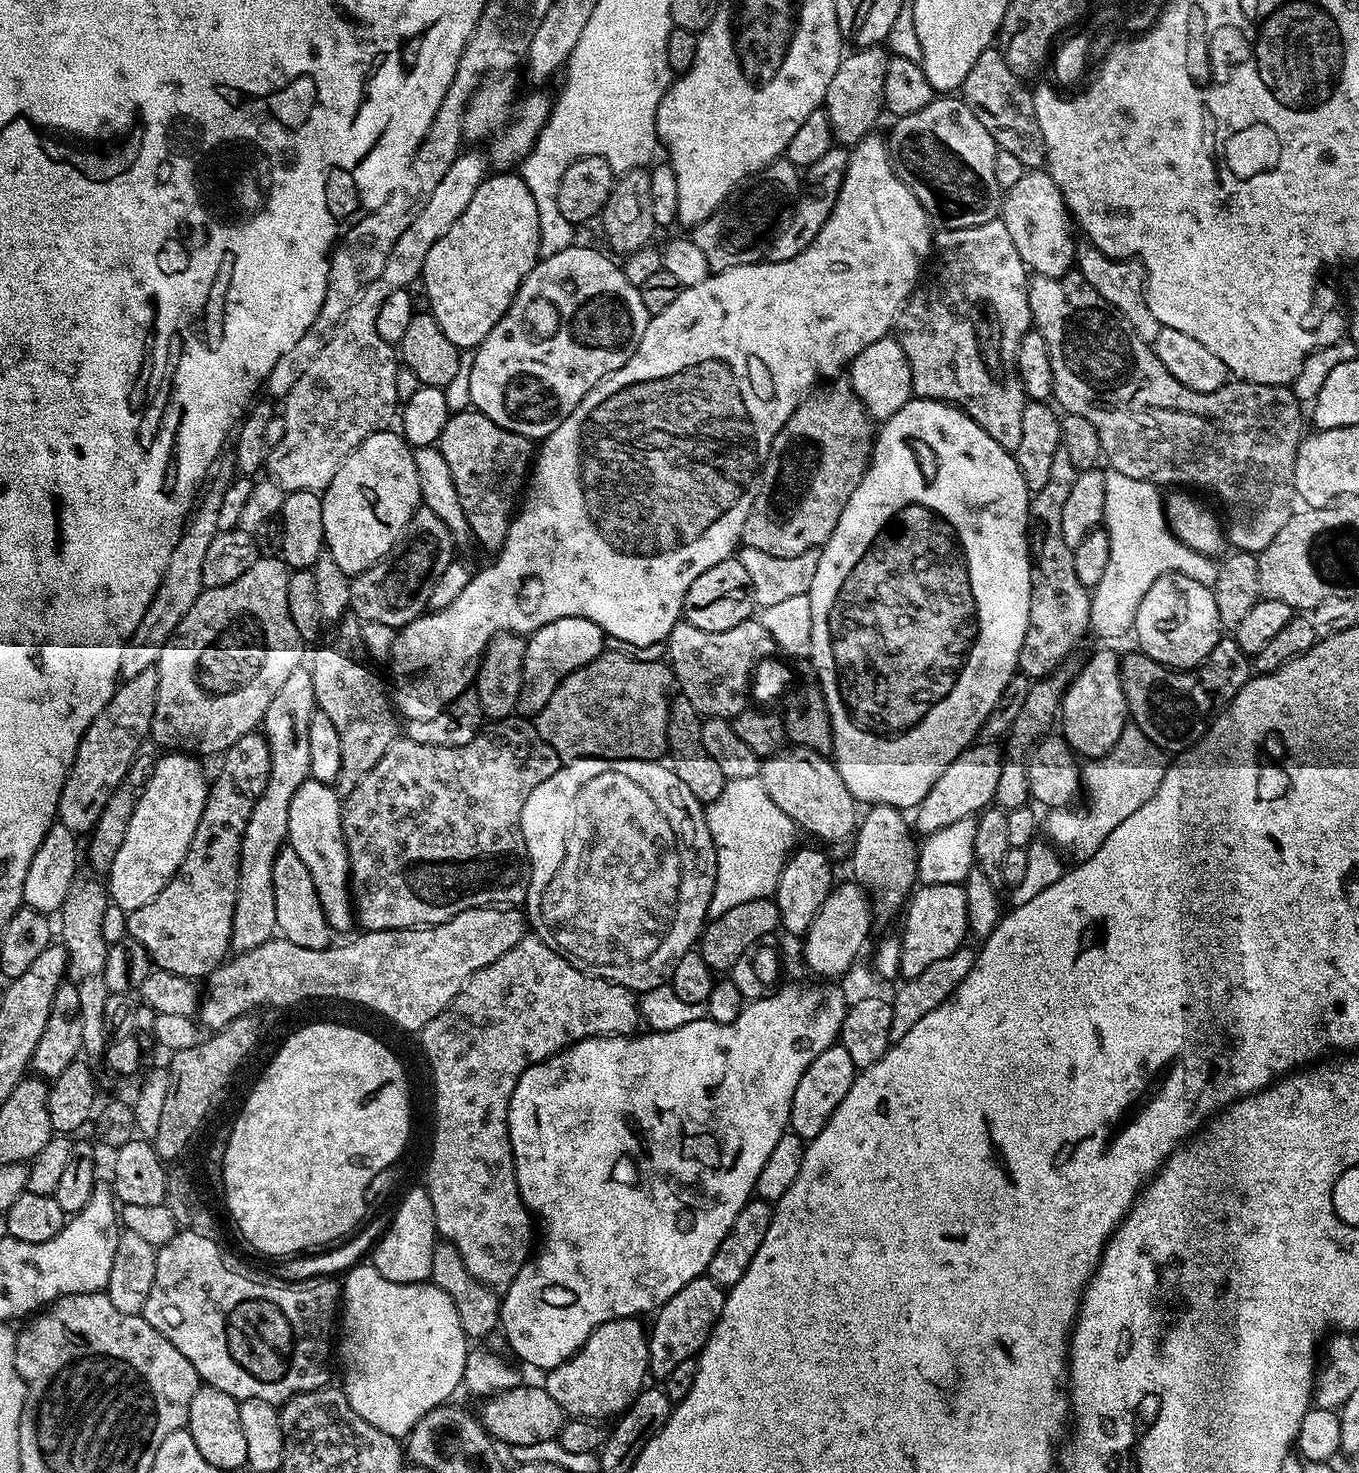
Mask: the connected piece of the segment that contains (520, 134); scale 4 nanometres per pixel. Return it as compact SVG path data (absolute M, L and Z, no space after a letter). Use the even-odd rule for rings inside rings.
M481 83L468 99L468 105L464 108L464 134L470 141L484 140L492 136L492 141L486 147L486 155L491 167L496 170L512 170L517 167L536 145L538 134L548 121L548 113L551 112L553 101L548 100L544 92L532 92L524 96L515 104L512 101L512 88L508 84Z

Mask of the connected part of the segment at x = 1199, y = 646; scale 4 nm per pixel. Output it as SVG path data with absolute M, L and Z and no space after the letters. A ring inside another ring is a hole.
M1177 572L1158 578L1158 582L1154 582L1154 586L1142 594L1142 602L1138 602L1132 623L1132 632L1140 643L1137 644L1139 651L1154 662L1181 670L1197 668L1207 661L1208 655L1222 638L1220 631L1222 625L1218 618L1218 606L1214 606L1211 587Z

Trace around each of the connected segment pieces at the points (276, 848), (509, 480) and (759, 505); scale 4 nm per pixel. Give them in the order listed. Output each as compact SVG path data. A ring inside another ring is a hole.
M298 666L292 671L290 678L282 682L278 694L270 698L270 706L262 721L262 735L268 741L270 754L270 774L246 822L246 830L240 843L238 890L234 902L230 945L233 953L254 950L254 946L273 939L277 931L272 885L274 858L285 847L288 839L290 802L298 786L302 786L302 782L310 776L310 718L315 711L317 707L312 673L307 667Z
M465 410L449 415L438 447L442 458L446 458L446 466L450 466L450 474L454 474L458 502L462 502L469 533L489 554L499 552L510 523L508 499L519 486L520 471L524 468L523 462L516 456L531 457L534 452L533 445L527 436L514 434L498 426L498 422L490 422L486 414Z
M832 378L819 386L813 387L797 404L794 414L790 414L790 418L784 423L782 430L778 430L778 434L772 439L768 456L764 459L764 470L760 473L760 479L756 485L756 497L750 506L750 514L746 514L746 522L740 531L743 547L762 550L764 553L774 554L778 558L794 558L806 550L823 546L830 538L832 531L838 526L838 518L842 514L846 502L854 494L858 482L862 482L864 473L868 470L868 461L872 458L873 447L874 421L862 406L860 399L854 394L851 383L844 378Z

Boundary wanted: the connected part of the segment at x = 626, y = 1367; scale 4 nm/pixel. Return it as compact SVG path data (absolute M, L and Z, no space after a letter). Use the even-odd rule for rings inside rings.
M627 1316L598 1326L586 1342L557 1368L547 1369L544 1387L569 1417L603 1421L603 1416L619 1417L632 1399L646 1386L648 1371L648 1332L639 1319Z

